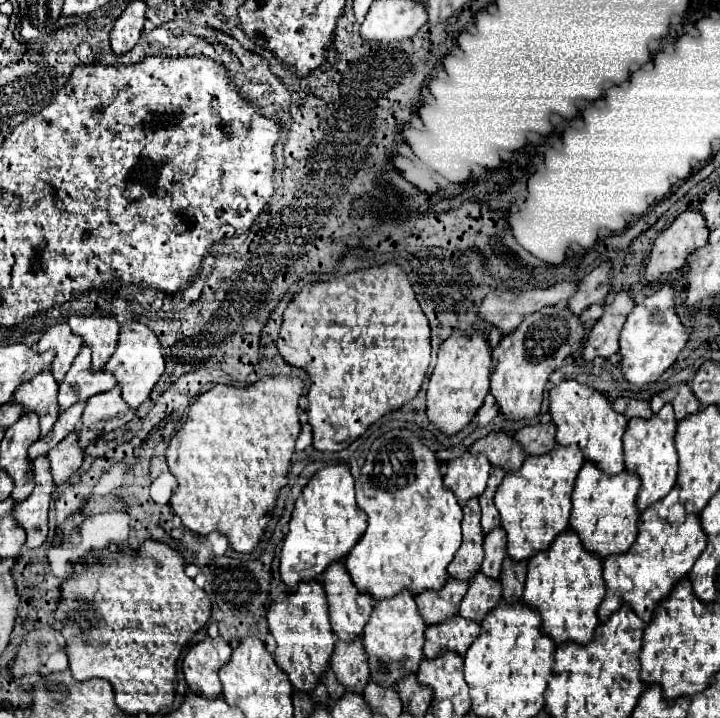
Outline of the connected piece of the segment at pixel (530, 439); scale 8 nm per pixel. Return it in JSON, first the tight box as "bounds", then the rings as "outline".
{"bounds":[513,424,555,456],"outline":[[[555,424],[525,426],[513,434],[527,456],[543,456],[555,448]]]}

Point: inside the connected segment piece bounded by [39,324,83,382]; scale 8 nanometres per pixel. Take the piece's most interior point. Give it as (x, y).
(60, 337)

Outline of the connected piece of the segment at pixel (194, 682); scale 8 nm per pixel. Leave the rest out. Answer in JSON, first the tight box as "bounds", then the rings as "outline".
{"bounds":[183,638,231,696],"outline":[[[207,638],[205,642],[189,648],[183,660],[183,674],[191,692],[199,696],[221,696],[219,668],[231,660],[231,646],[227,642],[213,642]]]}

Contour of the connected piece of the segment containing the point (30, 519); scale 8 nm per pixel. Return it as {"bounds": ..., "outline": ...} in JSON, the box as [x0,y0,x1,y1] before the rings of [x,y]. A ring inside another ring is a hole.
{"bounds":[13,456,53,548],"outline":[[[39,456],[39,460],[33,462],[35,470],[35,490],[31,496],[23,502],[19,502],[13,510],[15,520],[25,528],[27,532],[27,548],[39,548],[47,540],[49,532],[49,502],[53,494],[53,480],[51,480],[51,466],[47,464],[47,456]]]}

